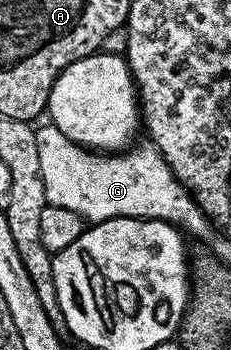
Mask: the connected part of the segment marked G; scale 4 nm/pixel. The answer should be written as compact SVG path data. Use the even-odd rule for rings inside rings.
M40 125L36 129L35 139L37 156L41 160L41 180L45 180L45 196L50 205L69 208L69 212L77 212L91 224L104 222L110 218L157 218L160 222L169 222L182 228L188 235L191 233L203 238L207 233L212 233L211 223L207 221L201 208L191 199L191 193L180 184L167 161L159 155L154 146L132 145L122 152L96 152L94 149L79 145L78 142L69 141L55 125L46 125L43 127Z

